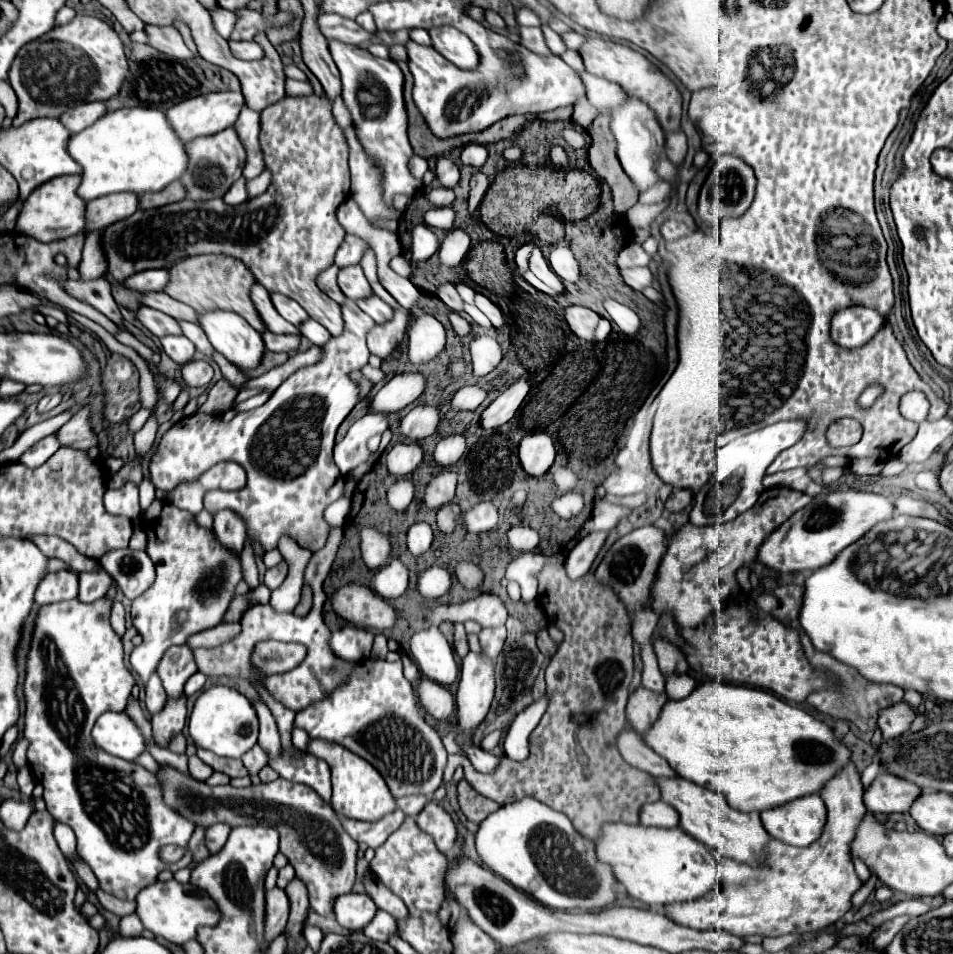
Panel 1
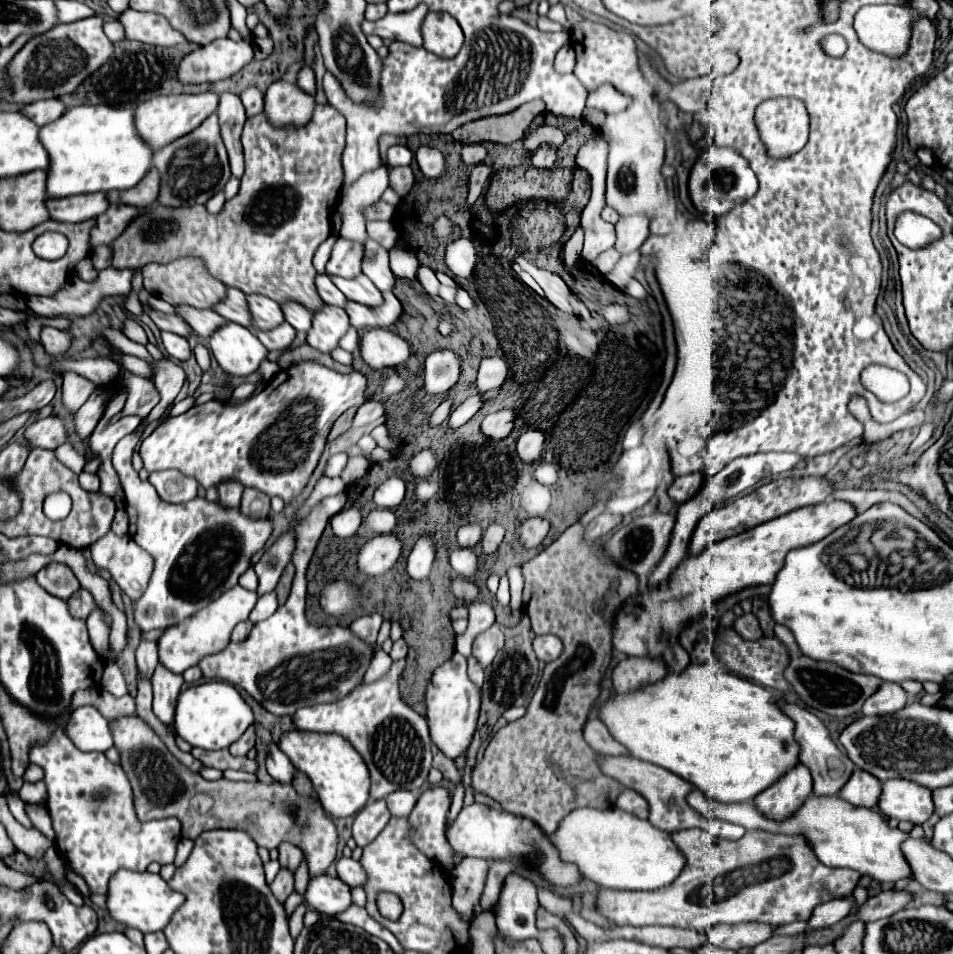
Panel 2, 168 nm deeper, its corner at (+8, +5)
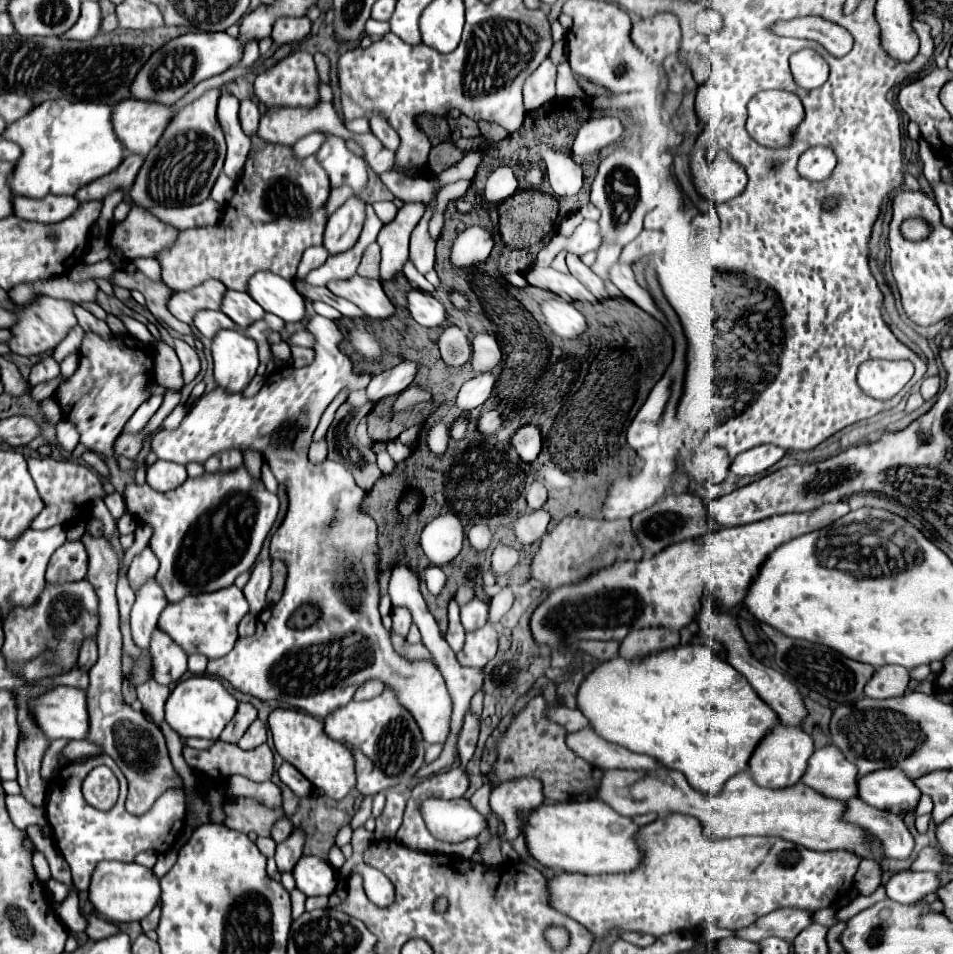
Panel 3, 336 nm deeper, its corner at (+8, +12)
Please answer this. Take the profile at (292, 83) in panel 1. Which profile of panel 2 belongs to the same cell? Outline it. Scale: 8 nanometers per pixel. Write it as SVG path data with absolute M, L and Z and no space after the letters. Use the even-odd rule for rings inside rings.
M278 80L264 94L264 112L272 126L306 126L314 112L316 100L296 84Z

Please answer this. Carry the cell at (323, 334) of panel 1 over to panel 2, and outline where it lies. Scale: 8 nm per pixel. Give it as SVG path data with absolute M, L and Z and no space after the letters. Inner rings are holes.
M282 302L280 306L282 306L284 320L290 326L302 332L308 332L312 328L312 314L310 310L306 310L306 306L298 306L298 302Z

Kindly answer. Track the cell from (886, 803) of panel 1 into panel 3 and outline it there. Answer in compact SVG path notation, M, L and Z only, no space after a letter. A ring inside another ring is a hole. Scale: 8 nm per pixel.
M834 745L822 747L810 757L810 767L802 783L804 781L834 799L848 801L858 797L858 769Z

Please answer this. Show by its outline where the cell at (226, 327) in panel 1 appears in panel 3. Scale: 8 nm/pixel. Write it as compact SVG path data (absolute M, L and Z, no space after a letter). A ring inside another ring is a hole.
M222 329L212 339L214 379L228 391L242 391L260 365L258 343L240 329Z

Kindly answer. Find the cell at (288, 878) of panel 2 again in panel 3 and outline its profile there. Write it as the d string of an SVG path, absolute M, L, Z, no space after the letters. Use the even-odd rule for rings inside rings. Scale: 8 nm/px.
M294 829L294 835L286 839L286 843L280 843L276 847L276 865L280 873L292 873L294 865L302 857L304 847L304 833L300 829Z

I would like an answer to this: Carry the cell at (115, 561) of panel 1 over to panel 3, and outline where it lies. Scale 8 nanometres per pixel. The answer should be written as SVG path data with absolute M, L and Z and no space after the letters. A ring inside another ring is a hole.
M146 547L142 553L138 553L132 563L128 565L128 581L130 587L134 591L138 591L146 581L150 581L158 571L158 559L156 555L150 551L150 547Z

